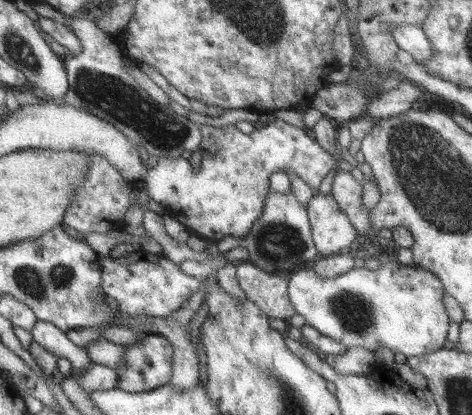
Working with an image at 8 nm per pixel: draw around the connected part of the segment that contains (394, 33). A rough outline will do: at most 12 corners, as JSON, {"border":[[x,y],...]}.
{"border":[[419,25],[391,27],[399,49],[415,63],[431,59],[431,43]]}

